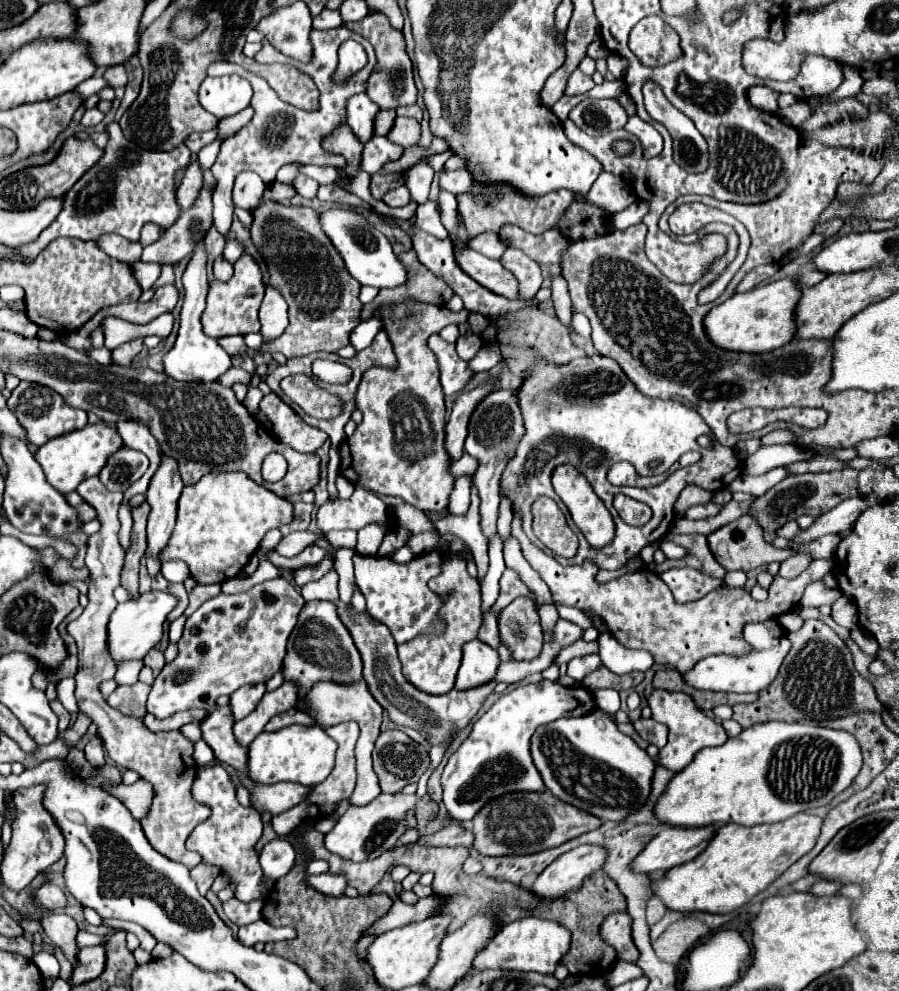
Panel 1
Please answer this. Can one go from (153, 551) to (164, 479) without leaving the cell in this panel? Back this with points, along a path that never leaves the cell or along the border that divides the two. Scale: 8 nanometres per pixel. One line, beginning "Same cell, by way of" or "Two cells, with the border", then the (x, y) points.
Same cell, by way of (156, 542)

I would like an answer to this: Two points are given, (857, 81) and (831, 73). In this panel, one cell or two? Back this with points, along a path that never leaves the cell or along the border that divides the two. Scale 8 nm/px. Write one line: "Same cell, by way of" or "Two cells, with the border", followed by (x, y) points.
Two cells, with the border (826, 97), (829, 94), (833, 93), (842, 84), (844, 80), (841, 65)

